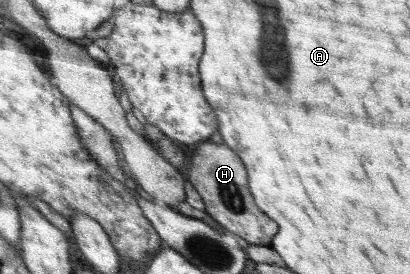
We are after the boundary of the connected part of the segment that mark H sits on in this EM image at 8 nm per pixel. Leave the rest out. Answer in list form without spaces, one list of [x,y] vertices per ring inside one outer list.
[[[212,141],[199,144],[193,149],[186,179],[202,197],[208,216],[228,231],[254,245],[268,246],[274,240],[278,224],[254,203],[247,167],[233,148]]]

